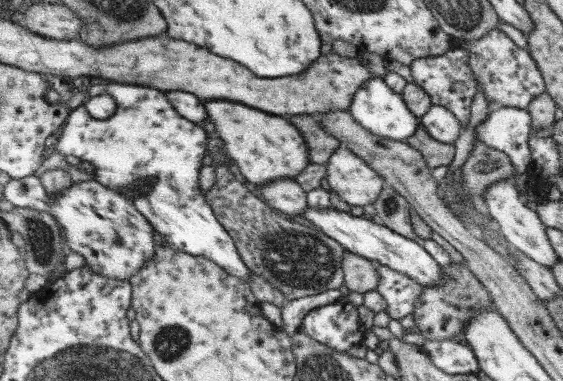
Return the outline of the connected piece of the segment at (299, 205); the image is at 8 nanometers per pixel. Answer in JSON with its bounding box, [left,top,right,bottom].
[260,179,310,215]

